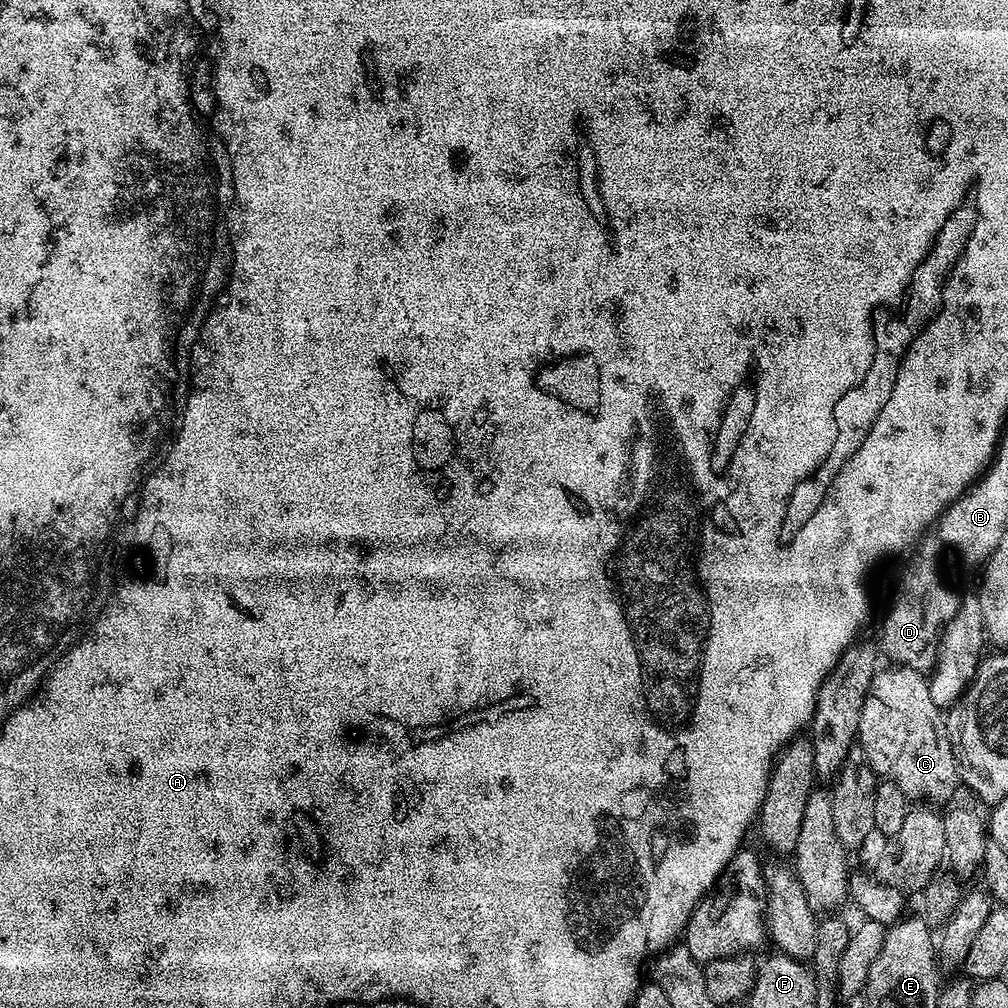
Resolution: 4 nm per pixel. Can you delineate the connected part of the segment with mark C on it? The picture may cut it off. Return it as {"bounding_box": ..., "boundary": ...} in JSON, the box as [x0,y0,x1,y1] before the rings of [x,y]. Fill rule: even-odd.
{"bounding_box":[859,666,958,797],"boundary":[[[903,666],[881,667],[870,682],[870,690],[866,694],[866,702],[862,706],[860,719],[859,747],[864,749],[868,763],[877,773],[893,776],[900,782],[899,787],[909,797],[940,796],[944,788],[952,788],[958,784],[958,756],[954,751],[954,740],[948,737],[948,728],[944,725],[945,713],[934,704],[928,689],[929,681],[925,673],[915,672]]]}

